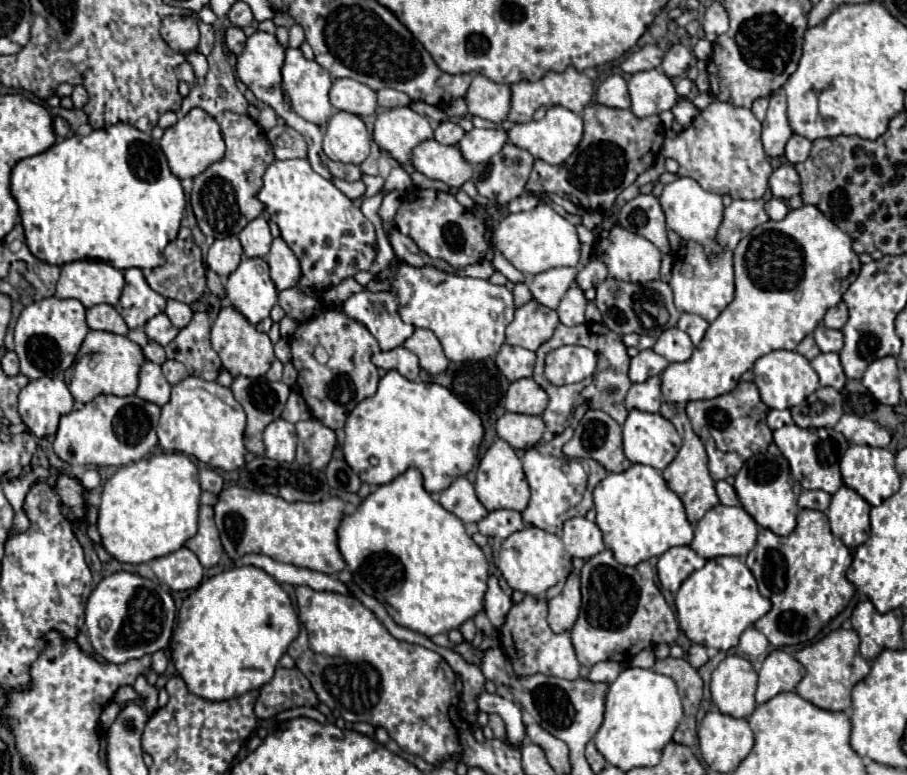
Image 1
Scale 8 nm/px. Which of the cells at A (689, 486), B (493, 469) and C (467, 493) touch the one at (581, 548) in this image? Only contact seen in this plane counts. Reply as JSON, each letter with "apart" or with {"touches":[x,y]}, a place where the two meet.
{"A":"apart","B":"apart","C":"apart"}

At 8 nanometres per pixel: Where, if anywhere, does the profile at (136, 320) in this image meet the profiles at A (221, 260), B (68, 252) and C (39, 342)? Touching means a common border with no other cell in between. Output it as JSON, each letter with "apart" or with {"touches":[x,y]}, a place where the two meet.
{"A":"apart","B":{"touches":[132,266]},"C":"apart"}

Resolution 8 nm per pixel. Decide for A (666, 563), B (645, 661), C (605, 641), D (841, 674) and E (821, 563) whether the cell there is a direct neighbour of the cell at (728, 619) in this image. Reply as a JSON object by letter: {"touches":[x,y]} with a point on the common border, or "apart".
{"A":{"touches":[688,576]},"B":"apart","C":{"touches":[676,618]},"D":"apart","E":{"touches":[758,590]}}

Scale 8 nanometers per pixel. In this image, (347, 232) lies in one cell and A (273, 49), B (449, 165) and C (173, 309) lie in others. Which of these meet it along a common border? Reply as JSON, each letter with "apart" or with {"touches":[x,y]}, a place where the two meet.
{"A":{"touches":[315,170]},"B":"apart","C":"apart"}

